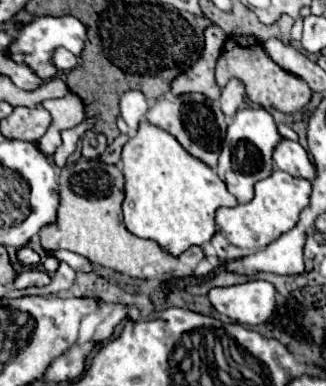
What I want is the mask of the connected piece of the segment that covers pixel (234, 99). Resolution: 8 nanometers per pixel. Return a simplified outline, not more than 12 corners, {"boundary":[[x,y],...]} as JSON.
{"boundary":[[236,77],[222,87],[224,115],[232,117],[246,97],[244,83]]}

